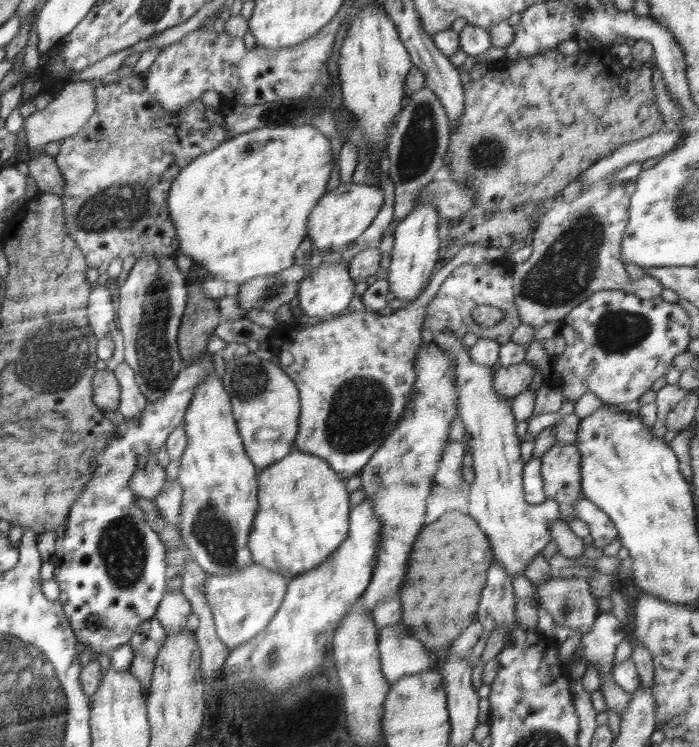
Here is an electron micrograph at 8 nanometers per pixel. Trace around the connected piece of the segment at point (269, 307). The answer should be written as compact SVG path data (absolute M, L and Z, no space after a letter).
M290 266L276 275L256 276L239 286L236 294L242 313L252 308L276 312L280 305L290 303L297 296L306 274L306 266Z

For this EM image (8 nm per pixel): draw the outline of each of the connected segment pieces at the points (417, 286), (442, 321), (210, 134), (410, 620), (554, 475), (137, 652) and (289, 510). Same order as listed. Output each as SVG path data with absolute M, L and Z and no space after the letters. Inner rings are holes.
M420 204L406 218L399 222L394 232L394 249L392 263L388 270L387 282L389 292L394 299L402 302L413 302L422 295L422 288L428 285L432 270L440 261L442 255L442 241L438 237L439 214L436 206Z
M505 258L487 264L462 264L446 277L436 297L426 306L426 316L422 328L432 332L450 329L458 339L466 332L473 332L478 338L490 338L498 341L500 346L510 341L515 328L520 326L520 317L516 311L515 295L513 292L514 264L506 262ZM477 306L494 306L504 312L504 317L494 327L482 327L472 319L471 312Z
M131 74L118 83L101 84L96 88L96 112L78 130L76 135L60 140L60 150L55 163L64 177L65 230L87 258L88 268L98 268L104 262L135 254L136 260L148 255L170 256L176 254L179 241L175 226L168 214L168 192L174 178L194 158L213 151L229 134L220 111L206 107L200 99L192 100L179 112L166 112L146 90L145 74Z
M462 511L446 512L432 524L424 526L424 530L418 534L412 554L410 554L412 560L408 560L408 574L406 574L404 586L400 590L400 600L402 600L402 608L404 608L402 622L406 626L412 626L410 628L412 636L416 636L428 652L448 651L450 644L460 636L466 626L470 626L477 620L478 600L480 600L480 592L486 582L488 564L492 560L490 552L491 545L484 531L469 514Z
M556 443L541 456L541 475L547 503L558 504L560 520L564 522L576 518L572 505L582 494L580 459L578 448L566 443Z
M154 614L152 618L142 621L134 629L134 635L129 642L134 653L129 667L130 673L138 677L138 681L142 683L145 701L150 695L150 683L152 683L156 655L158 655L158 649L162 647L164 639L166 639L166 630Z
M293 448L278 462L258 472L258 512L248 535L248 548L254 563L282 573L290 582L294 577L320 565L348 537L350 516L349 492L345 480L330 468L326 460Z

